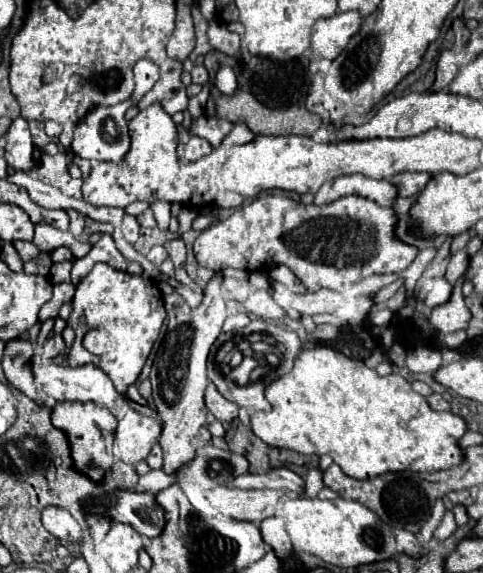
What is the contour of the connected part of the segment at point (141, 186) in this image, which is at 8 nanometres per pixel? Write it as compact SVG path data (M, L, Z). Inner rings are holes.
M150 105L142 109L132 121L128 121L128 131L132 137L132 145L128 149L128 157L120 161L120 165L112 165L112 161L100 161L84 179L82 195L86 203L92 205L112 205L112 207L128 207L134 201L154 203L158 199L168 203L182 203L190 209L224 209L224 207L240 207L244 197L240 193L218 189L216 181L220 169L224 165L224 149L214 149L206 157L184 163L178 155L177 125L172 117L158 105Z

